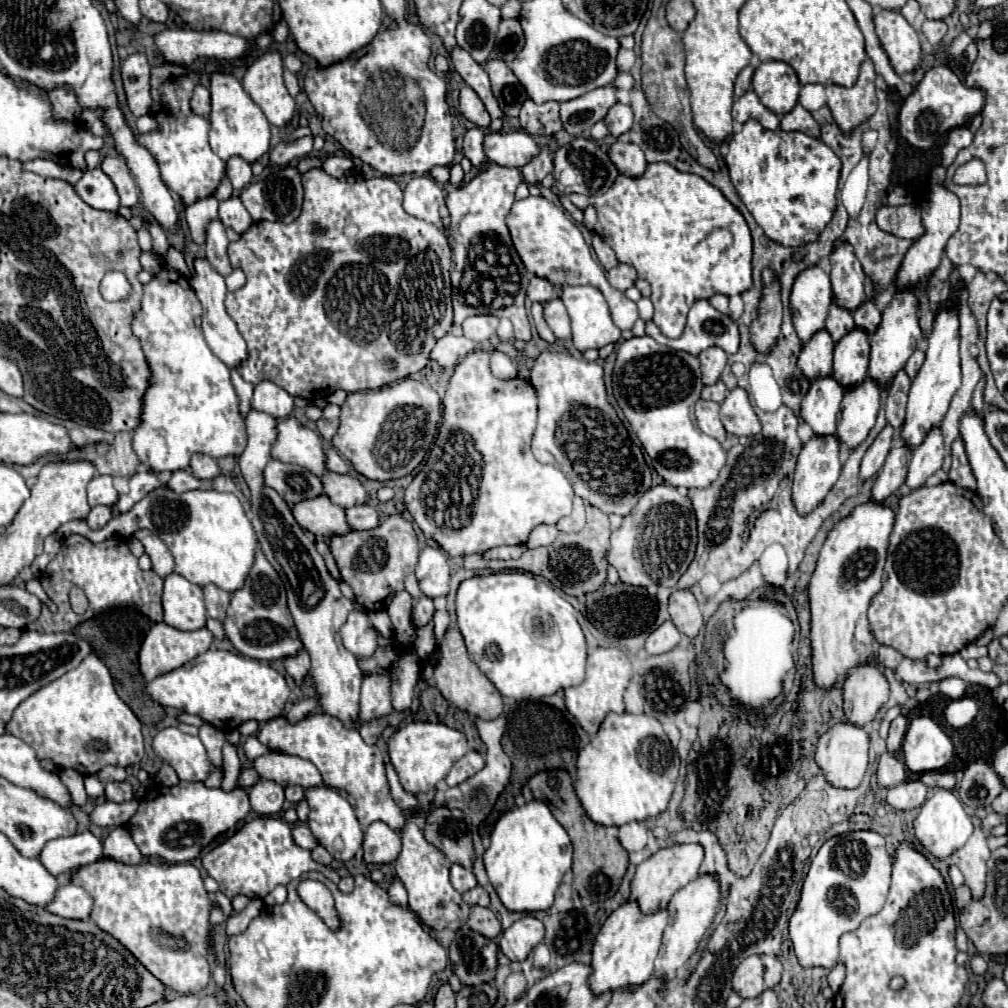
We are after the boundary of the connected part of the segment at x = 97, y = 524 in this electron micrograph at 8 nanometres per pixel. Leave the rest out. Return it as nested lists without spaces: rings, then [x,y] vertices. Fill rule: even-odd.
[[[94,506],[90,510],[90,514],[86,516],[86,522],[88,522],[88,526],[92,530],[98,530],[98,528],[106,526],[110,518],[112,518],[112,508],[108,508],[108,506]]]

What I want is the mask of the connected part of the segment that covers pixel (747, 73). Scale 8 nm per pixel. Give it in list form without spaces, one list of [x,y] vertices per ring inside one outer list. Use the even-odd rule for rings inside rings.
[[[750,64],[738,74],[738,78],[736,78],[736,90],[734,90],[734,96],[736,96],[736,98],[740,98],[746,90],[750,90],[752,74],[754,74],[754,66],[750,66]]]

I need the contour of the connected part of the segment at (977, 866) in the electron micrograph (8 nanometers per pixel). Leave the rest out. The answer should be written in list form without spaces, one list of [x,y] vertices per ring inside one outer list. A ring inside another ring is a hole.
[[[976,824],[972,836],[968,838],[968,842],[964,844],[964,848],[958,848],[950,860],[952,864],[956,864],[964,878],[966,878],[966,886],[970,886],[974,898],[982,898],[984,896],[984,880],[986,880],[986,860],[990,856],[990,848],[986,842],[986,834],[982,832],[982,828]]]

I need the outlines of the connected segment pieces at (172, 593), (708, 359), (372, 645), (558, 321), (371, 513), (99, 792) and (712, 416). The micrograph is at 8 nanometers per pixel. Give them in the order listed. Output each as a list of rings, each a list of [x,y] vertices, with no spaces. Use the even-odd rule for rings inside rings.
[[[180,574],[164,578],[164,622],[178,630],[198,630],[206,624],[202,588]]]
[[[708,348],[708,350],[700,352],[698,360],[700,360],[700,368],[702,368],[702,382],[706,386],[716,384],[726,366],[726,352],[720,348]]]
[[[350,612],[348,620],[340,628],[340,638],[344,648],[348,648],[348,652],[352,652],[358,660],[374,656],[378,648],[376,632],[366,612]]]
[[[554,298],[544,304],[544,318],[552,328],[552,332],[556,334],[556,338],[560,340],[570,338],[570,316],[560,298]]]
[[[358,504],[358,506],[346,508],[344,512],[352,530],[370,530],[370,528],[376,528],[380,522],[378,512],[368,504]]]
[[[86,776],[84,778],[84,786],[86,786],[88,796],[92,796],[92,798],[104,796],[104,786],[100,784],[100,780],[96,780],[96,776]]]
[[[702,398],[696,402],[696,424],[698,424],[698,428],[704,434],[716,438],[718,442],[724,442],[726,440],[726,430],[724,430],[722,422],[720,422],[718,412],[720,412],[718,402],[702,400]]]

